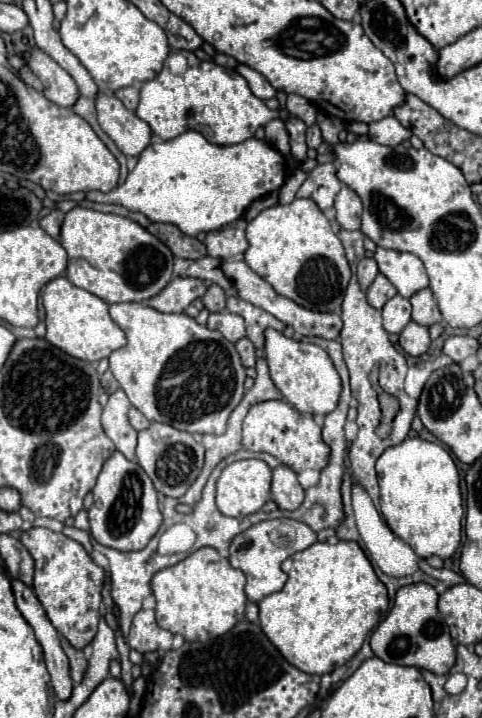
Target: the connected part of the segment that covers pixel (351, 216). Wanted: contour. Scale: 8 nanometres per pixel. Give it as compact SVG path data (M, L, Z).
M346 184L336 196L336 222L346 230L358 230L360 228L360 214L362 214L362 202L358 194L348 188Z

